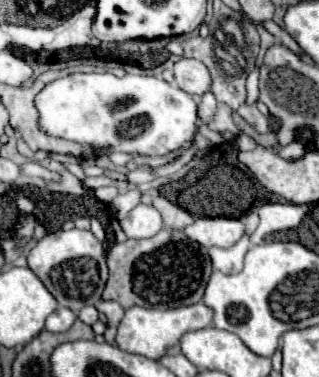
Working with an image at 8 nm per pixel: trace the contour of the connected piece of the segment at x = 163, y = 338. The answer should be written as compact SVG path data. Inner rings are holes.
M202 302L192 304L192 306L168 308L168 310L132 306L132 308L126 310L126 314L124 314L122 322L120 322L116 344L124 352L142 354L146 358L158 360L162 354L166 354L166 350L170 346L176 346L180 342L182 334L186 334L190 330L202 330L202 328L208 328L208 326L212 326L212 310L208 306L204 306Z

